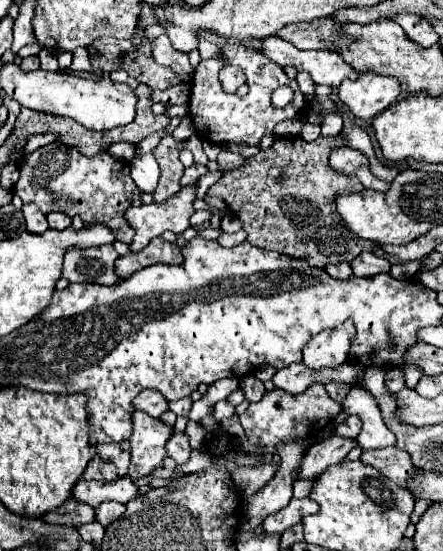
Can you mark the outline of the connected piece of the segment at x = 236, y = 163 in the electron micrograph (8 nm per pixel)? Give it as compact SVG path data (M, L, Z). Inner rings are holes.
M221 151L221 153L219 153L219 157L217 157L217 161L215 161L215 163L211 161L209 169L231 171L231 169L237 169L237 167L241 167L241 165L243 165L245 161L247 161L247 159L245 159L243 155L239 155L239 153L231 153L231 151Z

